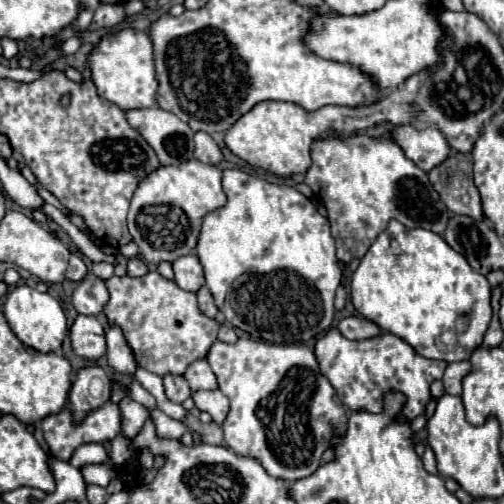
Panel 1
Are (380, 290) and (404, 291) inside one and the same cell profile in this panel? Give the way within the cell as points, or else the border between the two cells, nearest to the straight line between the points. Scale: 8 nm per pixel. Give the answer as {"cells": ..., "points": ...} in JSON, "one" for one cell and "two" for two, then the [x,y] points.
{"cells":"one","points":[[392,291]]}

